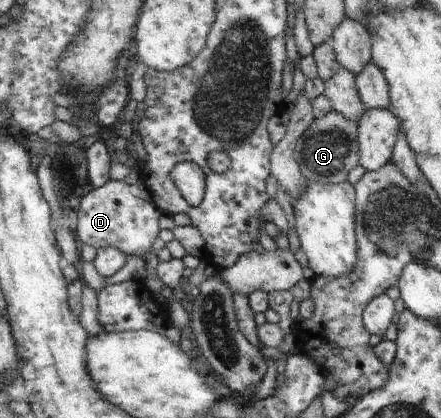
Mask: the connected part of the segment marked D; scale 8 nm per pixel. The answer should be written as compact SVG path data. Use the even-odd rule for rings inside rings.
M110 181L104 187L92 191L88 197L84 197L77 237L96 250L107 245L120 249L126 255L126 259L127 256L135 256L144 260L143 255L153 252L152 245L160 235L160 215L163 213L153 201L148 203L138 198L134 186L124 181Z

